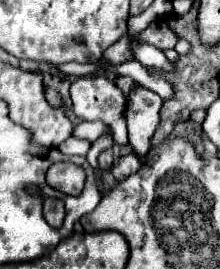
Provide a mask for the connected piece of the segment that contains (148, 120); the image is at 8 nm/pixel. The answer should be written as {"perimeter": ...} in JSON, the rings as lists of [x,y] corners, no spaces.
{"perimeter":[[[136,87],[128,101],[128,139],[142,165],[148,161],[148,153],[152,149],[150,139],[160,123],[160,109],[162,99],[144,87]]]}

